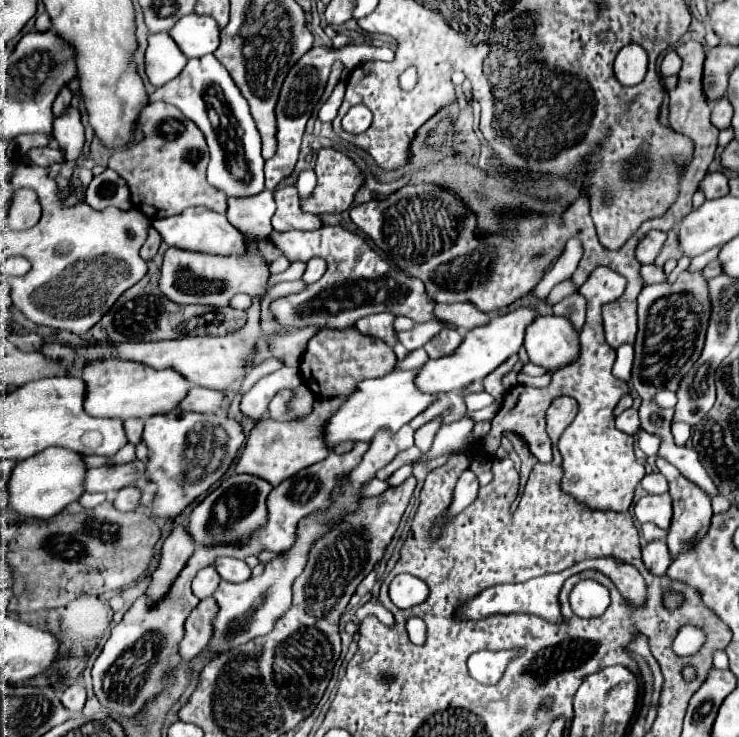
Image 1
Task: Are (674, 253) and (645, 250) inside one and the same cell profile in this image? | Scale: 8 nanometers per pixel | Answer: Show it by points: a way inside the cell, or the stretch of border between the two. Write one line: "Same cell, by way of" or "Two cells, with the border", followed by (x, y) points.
Two cells, with the border (653, 264), (653, 262), (656, 260), (656, 257), (660, 254), (663, 244), (666, 242), (667, 231)

